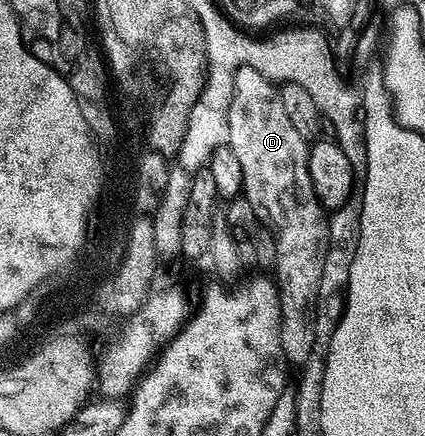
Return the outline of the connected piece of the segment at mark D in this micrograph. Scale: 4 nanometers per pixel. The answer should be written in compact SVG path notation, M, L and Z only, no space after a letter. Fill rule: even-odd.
M241 66L235 72L235 87L231 103L226 108L229 128L227 145L231 147L233 156L241 160L241 176L243 177L242 197L247 198L255 209L260 220L270 227L276 240L276 262L273 269L273 281L279 287L281 300L281 348L284 355L296 354L299 360L306 359L313 352L315 340L315 296L319 292L321 268L325 264L329 245L329 218L325 209L314 194L313 182L310 180L308 139L300 136L293 124L285 116L285 108L281 108L279 90L276 83L269 81L257 68Z

